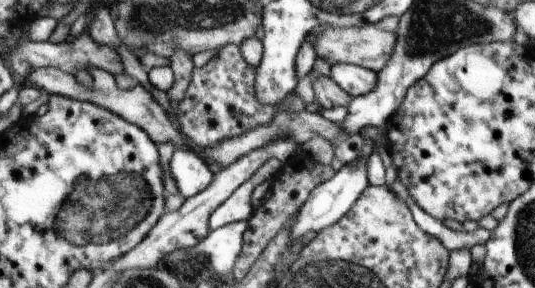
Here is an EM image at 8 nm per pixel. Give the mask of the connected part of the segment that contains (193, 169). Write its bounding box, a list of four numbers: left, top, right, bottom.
[169,149,213,198]

